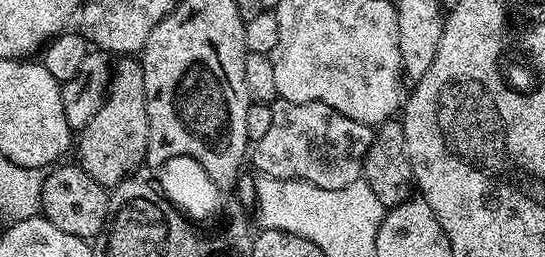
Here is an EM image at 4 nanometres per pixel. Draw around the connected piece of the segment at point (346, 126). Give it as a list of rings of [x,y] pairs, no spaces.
[[[278,98],[271,107],[271,127],[267,129],[267,134],[263,134],[263,138],[255,141],[251,152],[251,164],[253,160],[254,166],[263,175],[269,176],[270,181],[301,180],[323,190],[339,190],[362,179],[367,150],[371,150],[373,141],[374,129],[370,125],[355,122],[355,118],[347,118],[339,114],[339,110],[331,110],[331,106],[323,106],[323,102],[287,102]]]

